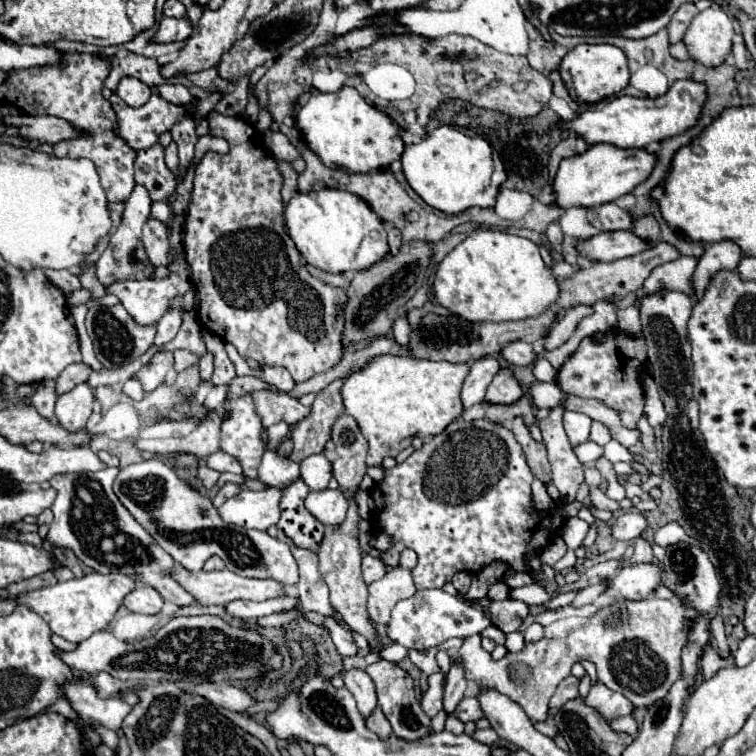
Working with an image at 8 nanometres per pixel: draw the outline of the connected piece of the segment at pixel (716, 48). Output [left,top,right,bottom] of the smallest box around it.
[684,5,734,67]

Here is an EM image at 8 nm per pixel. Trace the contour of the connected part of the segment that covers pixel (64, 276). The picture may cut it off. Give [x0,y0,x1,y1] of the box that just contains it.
[46,269,82,295]

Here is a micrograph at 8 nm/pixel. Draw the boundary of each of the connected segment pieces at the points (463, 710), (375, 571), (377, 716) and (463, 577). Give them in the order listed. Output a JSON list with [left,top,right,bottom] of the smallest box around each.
[[454,687,484,723],[362,555,386,585],[366,709,392,739],[452,571,470,593]]

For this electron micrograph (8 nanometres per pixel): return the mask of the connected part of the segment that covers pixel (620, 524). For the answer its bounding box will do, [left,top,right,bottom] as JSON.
[612,511,646,543]

